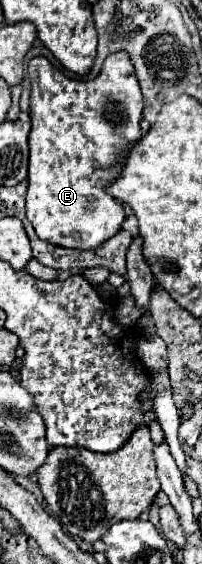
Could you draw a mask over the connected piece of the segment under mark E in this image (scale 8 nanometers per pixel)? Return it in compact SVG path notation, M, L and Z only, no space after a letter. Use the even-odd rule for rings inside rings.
M125 52L111 54L101 74L95 80L71 80L51 66L47 58L29 62L31 78L31 134L29 134L29 188L27 188L27 218L37 236L49 244L63 248L91 250L113 238L125 220L125 208L105 192L117 180L127 152L143 136L139 122L143 110L141 88L133 64Z

